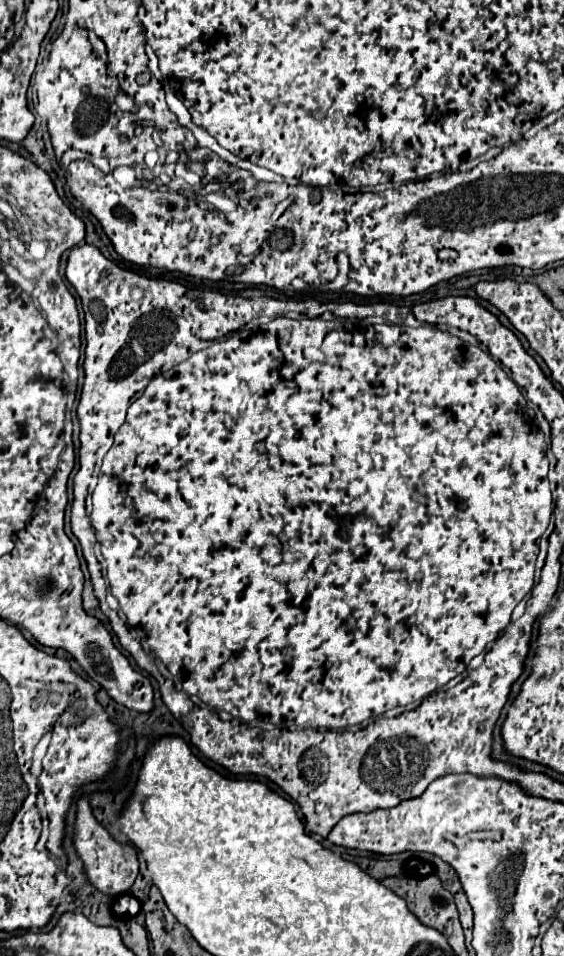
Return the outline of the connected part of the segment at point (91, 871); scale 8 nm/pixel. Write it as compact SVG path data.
M82 797L78 799L78 817L76 817L76 835L74 835L74 845L78 855L84 861L84 869L92 885L108 895L120 895L128 891L138 875L138 851L132 845L122 845L114 841L108 831L94 819L88 801Z

